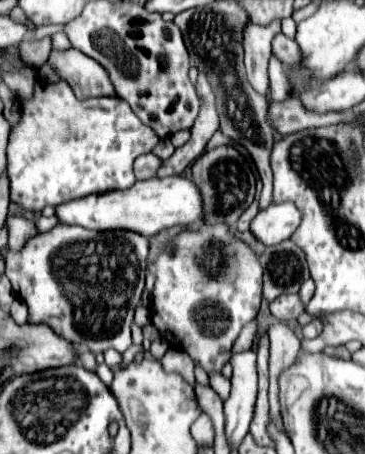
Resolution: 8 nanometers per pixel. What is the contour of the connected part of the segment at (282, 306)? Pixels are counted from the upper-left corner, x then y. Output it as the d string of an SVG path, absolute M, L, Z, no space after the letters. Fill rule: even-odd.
M279 295L275 297L271 303L269 303L269 309L271 313L281 319L281 321L289 321L289 319L297 319L299 313L303 311L303 305L299 301L299 295Z

